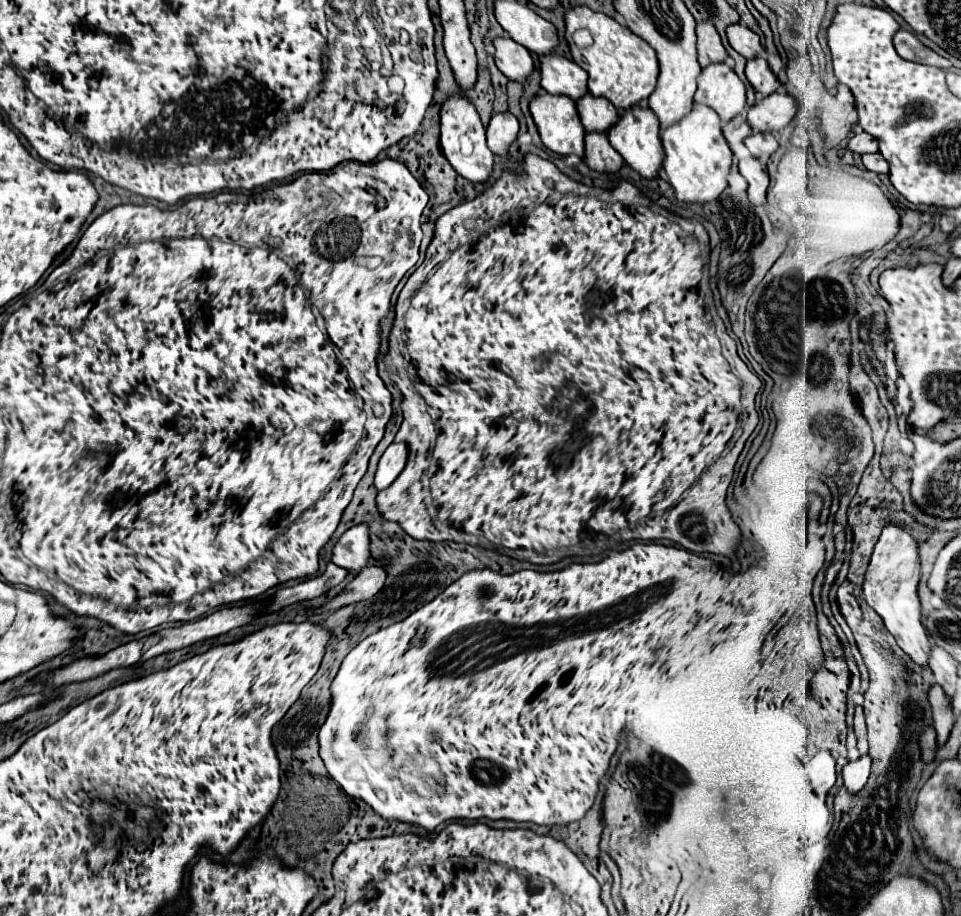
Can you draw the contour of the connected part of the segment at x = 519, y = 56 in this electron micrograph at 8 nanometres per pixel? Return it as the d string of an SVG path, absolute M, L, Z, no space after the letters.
M497 37L493 41L495 45L495 65L497 69L507 77L507 79L513 79L513 81L525 81L529 77L529 73L533 71L533 59L531 59L531 53L515 43L513 39L509 37Z

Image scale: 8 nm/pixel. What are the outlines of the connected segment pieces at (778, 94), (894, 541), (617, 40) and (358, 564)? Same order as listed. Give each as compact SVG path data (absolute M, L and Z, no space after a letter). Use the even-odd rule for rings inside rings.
M775 91L755 103L749 113L747 121L751 123L753 131L779 131L797 115L797 99L785 91Z
M887 525L881 531L881 537L875 545L863 591L867 603L881 615L885 621L887 631L897 639L899 647L919 665L929 669L929 655L931 655L931 645L935 643L923 621L921 621L921 603L917 597L917 583L919 583L919 545L917 541L897 525Z
M583 5L573 7L565 13L565 39L571 47L573 61L589 73L589 91L595 97L607 97L619 113L627 111L631 105L639 103L641 99L647 99L653 93L659 73L653 47L639 35L631 33L627 27L619 25L615 19ZM583 29L589 29L589 33L593 35L593 43L587 47L579 47L573 39L573 35Z
M357 525L347 529L341 539L333 547L331 563L343 567L349 573L359 573L369 559L369 541L367 541L367 525Z

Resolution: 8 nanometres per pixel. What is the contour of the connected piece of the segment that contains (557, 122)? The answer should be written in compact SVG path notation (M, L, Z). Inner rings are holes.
M539 93L529 101L531 117L537 125L541 141L559 155L583 157L583 125L579 121L573 99Z

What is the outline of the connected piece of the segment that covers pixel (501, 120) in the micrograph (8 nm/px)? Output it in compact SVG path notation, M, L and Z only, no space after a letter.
M493 113L487 125L487 147L495 155L507 155L509 145L515 141L519 131L519 123L515 115L507 113Z

